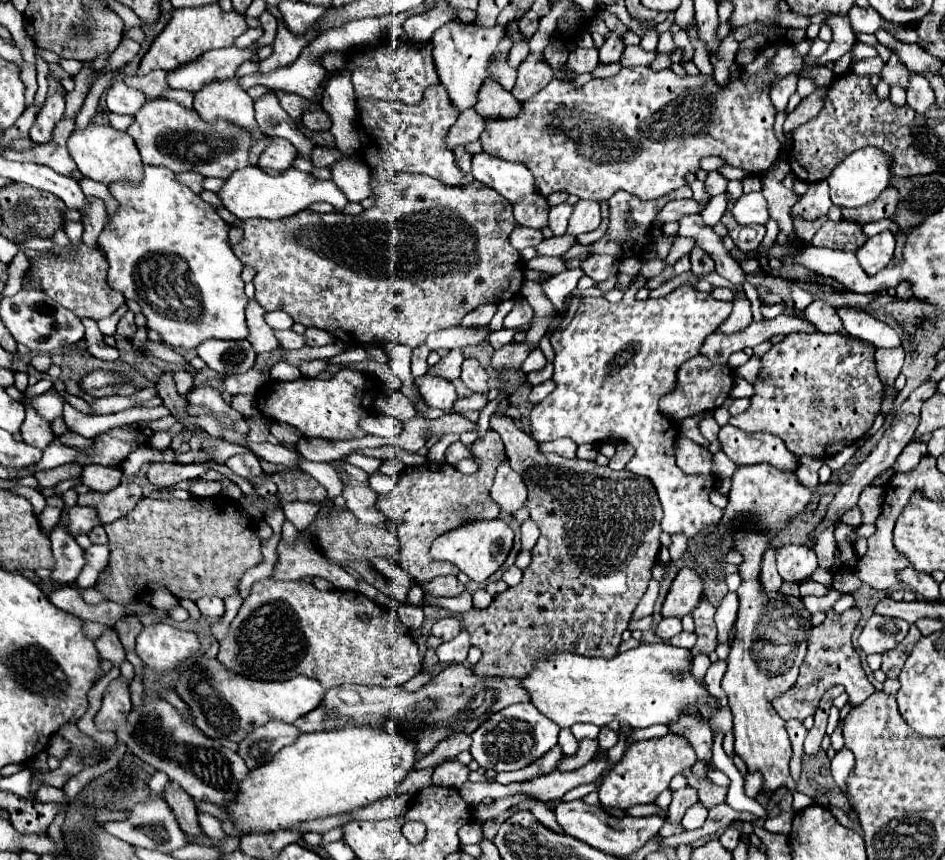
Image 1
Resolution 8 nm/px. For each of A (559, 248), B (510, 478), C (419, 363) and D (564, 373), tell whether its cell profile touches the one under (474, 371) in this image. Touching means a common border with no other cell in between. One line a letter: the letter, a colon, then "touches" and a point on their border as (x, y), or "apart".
A: apart
B: apart
C: apart
D: apart

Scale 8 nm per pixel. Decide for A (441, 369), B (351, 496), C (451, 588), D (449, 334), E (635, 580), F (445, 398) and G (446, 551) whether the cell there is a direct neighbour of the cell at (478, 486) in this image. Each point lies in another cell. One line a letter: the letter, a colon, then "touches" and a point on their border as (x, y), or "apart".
A: apart
B: touches (380, 512)
C: touches (431, 580)
D: apart
E: touches (502, 442)
F: apart
G: touches (456, 528)

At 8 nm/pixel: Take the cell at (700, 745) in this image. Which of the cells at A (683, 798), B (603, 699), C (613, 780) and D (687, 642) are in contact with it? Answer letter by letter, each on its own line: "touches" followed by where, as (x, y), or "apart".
A: apart
B: touches (682, 718)
C: touches (689, 742)
D: apart

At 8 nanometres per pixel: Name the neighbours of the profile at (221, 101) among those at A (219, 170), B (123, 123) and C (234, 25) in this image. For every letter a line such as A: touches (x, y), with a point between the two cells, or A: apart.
A: touches (226, 121)
B: apart
C: apart

